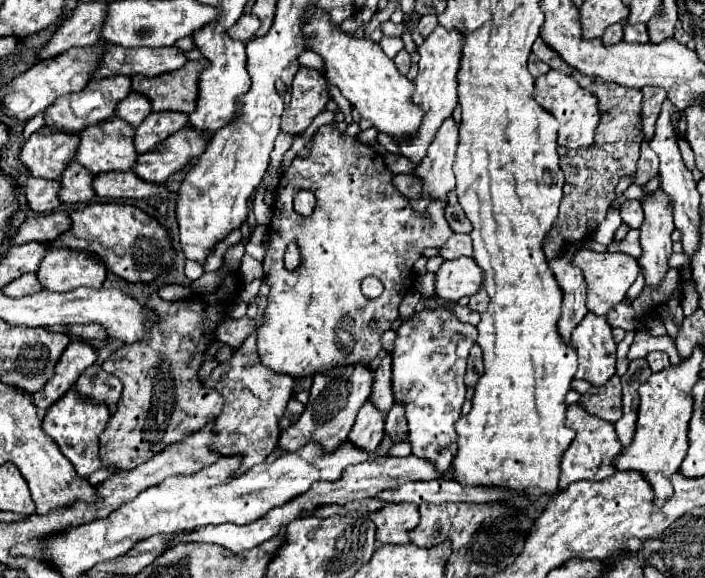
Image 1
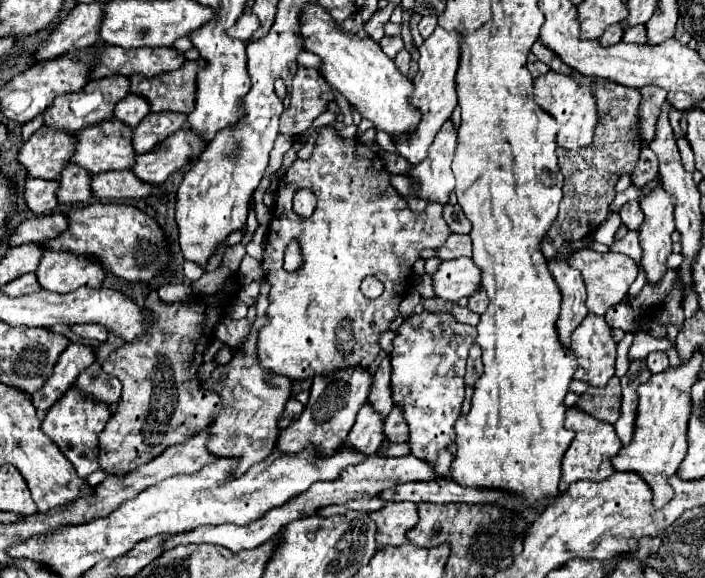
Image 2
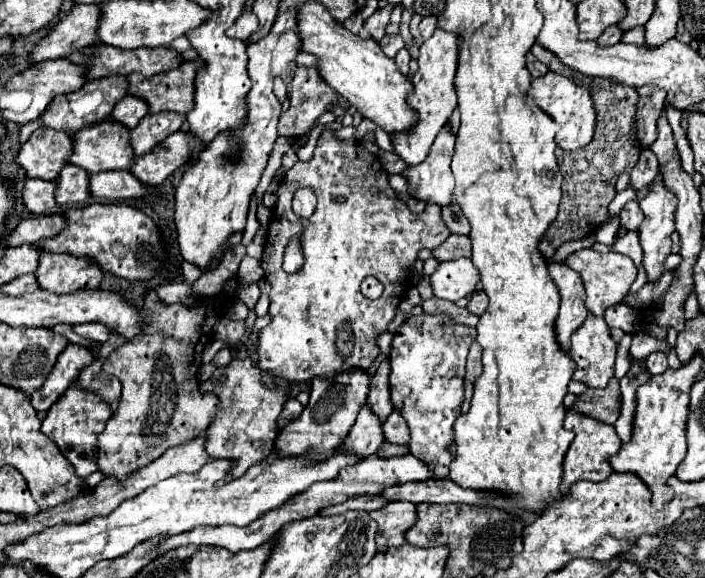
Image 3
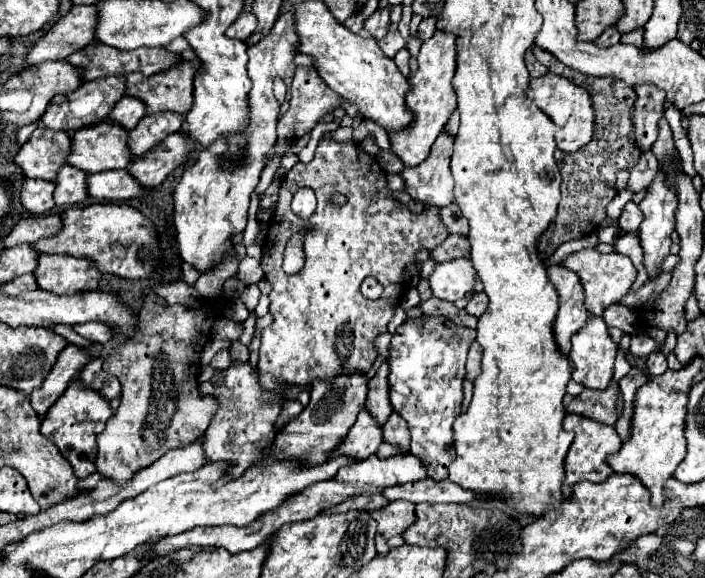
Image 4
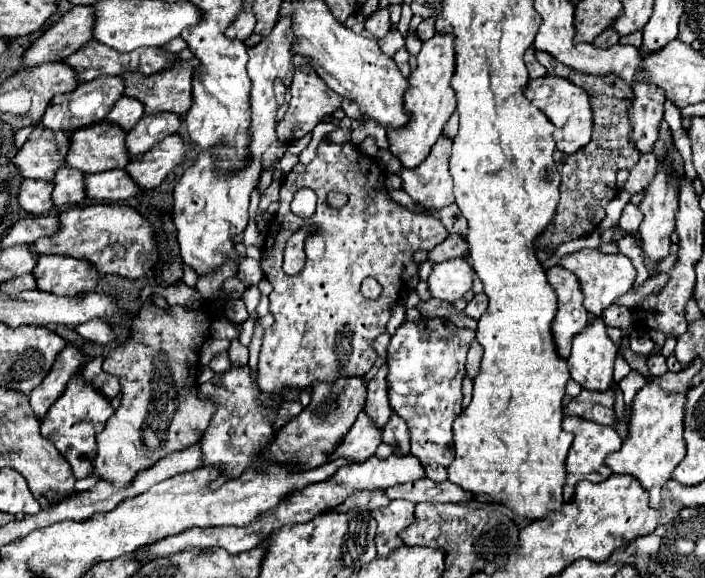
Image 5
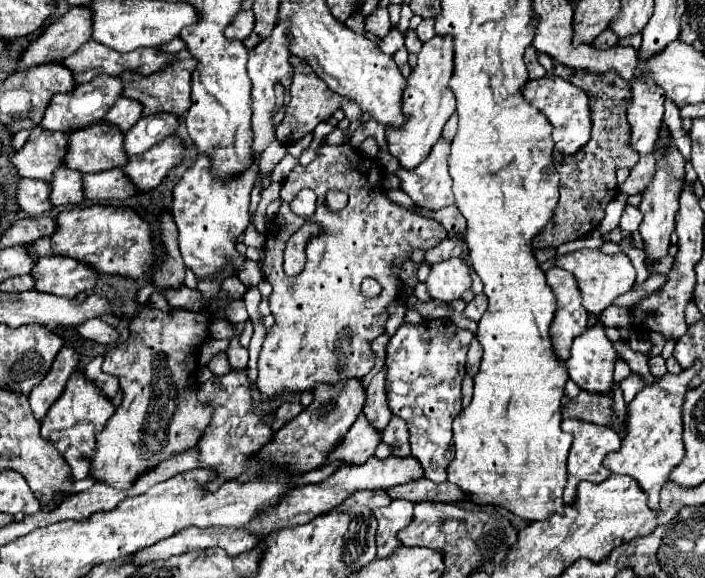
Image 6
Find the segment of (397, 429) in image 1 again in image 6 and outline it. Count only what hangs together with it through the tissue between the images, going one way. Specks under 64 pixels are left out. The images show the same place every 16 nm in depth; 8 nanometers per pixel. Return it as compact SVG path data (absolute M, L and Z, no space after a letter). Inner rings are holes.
M392 416L388 428L382 434L382 442L392 448L394 456L408 458L410 456L410 444L408 444L408 428L406 422L398 416Z

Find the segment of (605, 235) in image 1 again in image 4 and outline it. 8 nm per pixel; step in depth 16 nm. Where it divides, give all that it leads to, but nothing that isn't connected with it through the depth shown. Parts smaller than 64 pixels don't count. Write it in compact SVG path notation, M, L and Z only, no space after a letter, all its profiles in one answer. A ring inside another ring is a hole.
M618 222L613 223L611 226L608 226L607 228L599 229L598 230L598 239L601 243L606 244L614 244L615 242L615 233L617 229L619 228Z

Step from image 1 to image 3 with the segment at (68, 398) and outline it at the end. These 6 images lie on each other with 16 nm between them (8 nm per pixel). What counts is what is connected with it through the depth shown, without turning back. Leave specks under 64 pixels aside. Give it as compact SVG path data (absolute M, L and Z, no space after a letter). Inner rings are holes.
M72 382L70 386L72 388L68 388L46 412L46 418L42 420L42 432L68 458L68 462L74 466L76 476L86 478L96 470L96 434L104 430L108 418L112 416L112 410L100 396L80 388L78 382Z

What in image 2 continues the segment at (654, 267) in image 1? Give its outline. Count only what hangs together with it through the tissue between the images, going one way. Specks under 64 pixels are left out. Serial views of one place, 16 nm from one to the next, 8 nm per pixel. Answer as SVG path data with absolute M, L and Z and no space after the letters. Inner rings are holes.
M658 176L658 184L640 200L644 222L640 230L640 246L644 250L642 266L646 270L648 284L656 284L666 272L666 258L672 254L670 234L674 232L674 206L672 194L668 194Z

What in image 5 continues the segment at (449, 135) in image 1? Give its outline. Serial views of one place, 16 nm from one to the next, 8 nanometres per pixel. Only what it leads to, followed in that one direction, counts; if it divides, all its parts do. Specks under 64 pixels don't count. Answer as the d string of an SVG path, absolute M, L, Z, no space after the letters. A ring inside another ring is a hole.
M440 136L432 146L428 158L416 168L404 168L396 172L402 178L402 190L422 208L438 210L454 204L452 176L448 172L448 156L452 150L452 140Z

